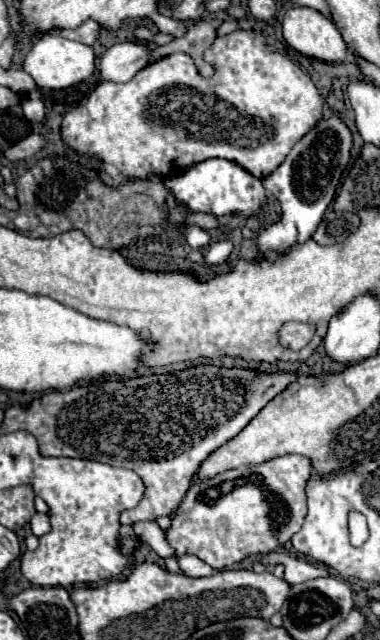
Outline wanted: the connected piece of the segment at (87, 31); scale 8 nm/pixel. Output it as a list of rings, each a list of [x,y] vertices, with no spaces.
[[[86,22],[76,30],[52,30],[50,34],[60,34],[64,38],[70,38],[70,40],[76,40],[76,42],[82,42],[82,44],[94,44],[98,30],[100,28],[98,28],[96,22]]]

